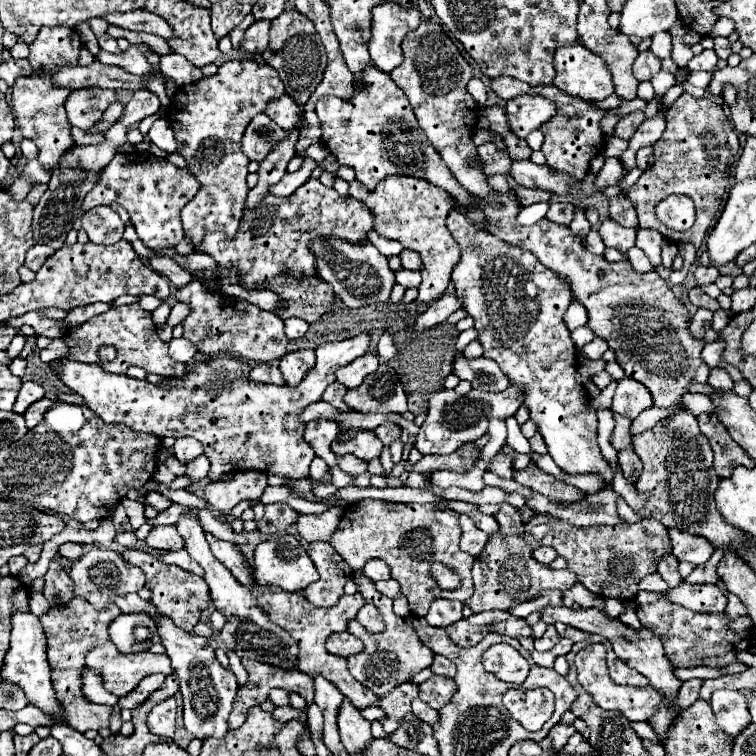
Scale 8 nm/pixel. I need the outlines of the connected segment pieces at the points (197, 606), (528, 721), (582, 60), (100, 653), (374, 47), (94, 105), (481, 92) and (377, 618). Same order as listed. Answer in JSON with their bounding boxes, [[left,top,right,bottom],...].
[[122,550,210,632],[504,688,554,730],[554,44,614,102],[86,640,174,696],[368,2,420,74],[66,88,116,130],[468,78,486,108],[356,604,384,632]]

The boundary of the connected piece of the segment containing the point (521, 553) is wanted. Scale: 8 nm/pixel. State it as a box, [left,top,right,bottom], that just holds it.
[466,504,578,614]

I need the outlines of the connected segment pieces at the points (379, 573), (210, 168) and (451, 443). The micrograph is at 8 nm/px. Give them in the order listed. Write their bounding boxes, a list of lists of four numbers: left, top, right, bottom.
[[364,560,392,582],[168,60,284,244],[414,386,524,456]]

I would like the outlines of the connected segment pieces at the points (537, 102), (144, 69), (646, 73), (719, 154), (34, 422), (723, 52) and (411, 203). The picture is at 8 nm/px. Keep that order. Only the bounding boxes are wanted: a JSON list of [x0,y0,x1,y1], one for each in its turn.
[[506,94,555,138],[98,45,152,76],[634,52,660,82],[628,84,740,248],[24,398,54,428],[714,38,732,60],[350,176,484,304]]

